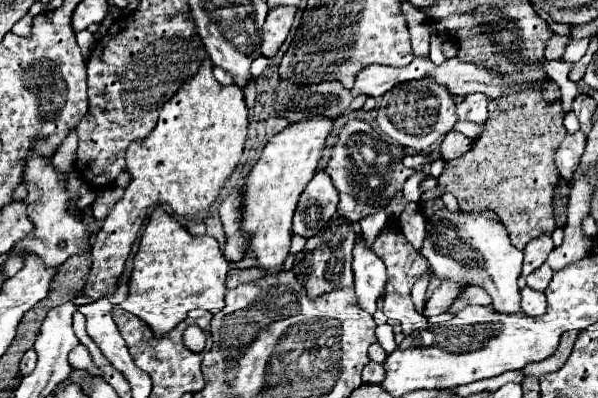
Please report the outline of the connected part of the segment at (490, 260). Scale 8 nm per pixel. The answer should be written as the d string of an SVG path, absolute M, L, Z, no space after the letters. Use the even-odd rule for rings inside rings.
M442 208L434 218L426 222L426 238L422 244L422 256L430 262L432 274L440 280L480 286L492 298L492 308L496 312L524 316L520 306L520 290L516 284L524 254L510 244L508 232L494 218L494 212L466 212L462 208L450 212L448 208Z

